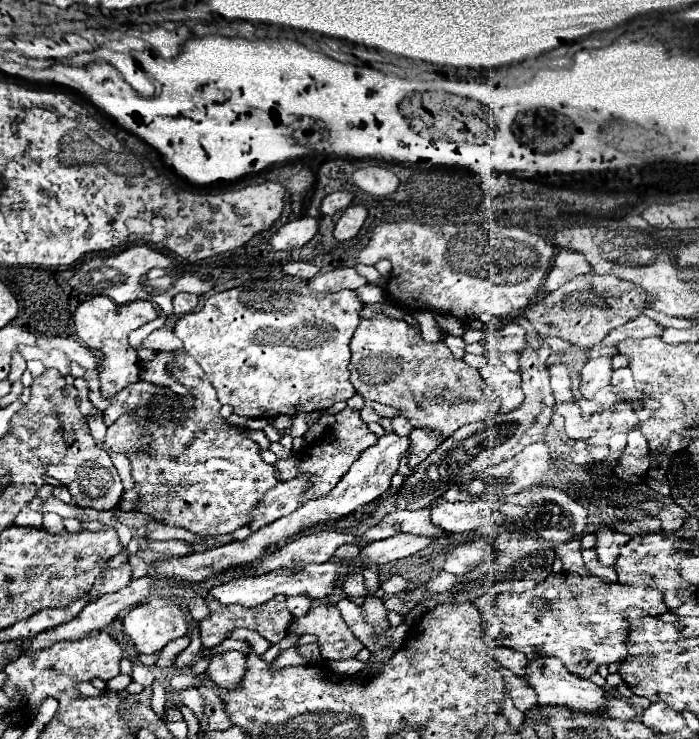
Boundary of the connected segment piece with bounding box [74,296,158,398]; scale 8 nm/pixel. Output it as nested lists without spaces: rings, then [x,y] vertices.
[[[92,296],[90,300],[82,302],[74,314],[74,326],[78,338],[98,352],[102,356],[102,362],[98,366],[98,376],[100,376],[100,394],[102,398],[110,398],[112,394],[120,392],[124,386],[134,384],[138,380],[138,370],[140,362],[136,358],[136,352],[128,344],[128,336],[132,330],[152,322],[158,318],[158,312],[154,304],[150,302],[130,302],[124,306],[114,304],[106,296]]]

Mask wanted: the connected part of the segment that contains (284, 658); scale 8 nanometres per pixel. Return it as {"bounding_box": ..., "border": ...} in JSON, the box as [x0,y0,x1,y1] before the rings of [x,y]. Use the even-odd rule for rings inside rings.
{"bounding_box":[270,648,308,670],"border":[[[288,648],[288,650],[280,652],[280,654],[274,658],[274,662],[270,664],[270,668],[278,670],[278,668],[284,668],[284,666],[290,666],[290,664],[308,664],[308,662],[306,662],[306,658],[302,658],[302,656],[298,654],[296,648]]]}

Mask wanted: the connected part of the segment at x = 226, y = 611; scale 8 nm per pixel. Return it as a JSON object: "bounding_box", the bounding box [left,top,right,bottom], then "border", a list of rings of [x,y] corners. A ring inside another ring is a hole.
{"bounding_box":[200,594,294,646],"border":[[[210,594],[204,598],[206,604],[208,604],[208,610],[210,614],[200,620],[200,636],[202,636],[202,646],[218,646],[222,644],[230,632],[234,628],[248,628],[248,630],[256,630],[262,638],[266,638],[270,644],[278,644],[286,634],[288,634],[288,628],[294,620],[294,616],[290,614],[290,610],[286,608],[286,596],[274,596],[272,600],[268,600],[266,604],[262,606],[254,606],[254,608],[246,608],[246,606],[240,606],[240,604],[232,604],[232,606],[224,606],[224,604],[218,604],[218,600],[214,600]]]}

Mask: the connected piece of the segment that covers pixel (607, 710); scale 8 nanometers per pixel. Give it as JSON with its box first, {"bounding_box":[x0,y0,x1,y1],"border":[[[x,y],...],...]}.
{"bounding_box":[524,658,638,720],"border":[[[556,658],[536,660],[536,662],[528,664],[524,678],[536,690],[538,702],[544,706],[566,706],[566,708],[580,710],[580,712],[602,712],[602,714],[608,714],[610,718],[616,718],[616,720],[638,720],[638,712],[634,710],[634,706],[630,702],[612,696],[606,688],[596,686],[592,680],[570,674],[562,666],[562,662]]]}

